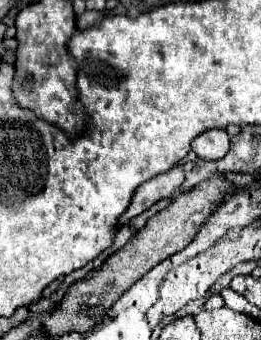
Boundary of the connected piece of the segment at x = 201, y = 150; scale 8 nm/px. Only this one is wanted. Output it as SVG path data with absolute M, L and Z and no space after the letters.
M223 129L205 131L205 135L199 135L197 139L193 139L191 149L197 153L199 159L215 161L215 159L221 159L229 151L229 137Z

